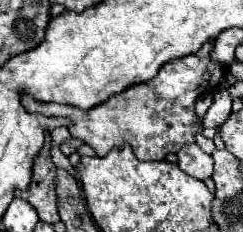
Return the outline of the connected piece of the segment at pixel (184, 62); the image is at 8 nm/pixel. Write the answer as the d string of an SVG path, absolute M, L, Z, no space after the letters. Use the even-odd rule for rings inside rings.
M214 41L204 43L198 53L166 63L154 77L158 79L158 83L132 85L128 91L112 95L106 103L100 103L90 111L82 111L72 105L38 103L28 95L22 97L22 103L30 113L68 117L72 121L70 135L90 145L98 157L104 157L110 149L120 147L120 143L126 143L132 147L134 155L140 161L162 161L168 153L178 153L184 145L194 143L198 123L194 103L200 95L216 87L224 77L224 67L210 59L212 49Z

